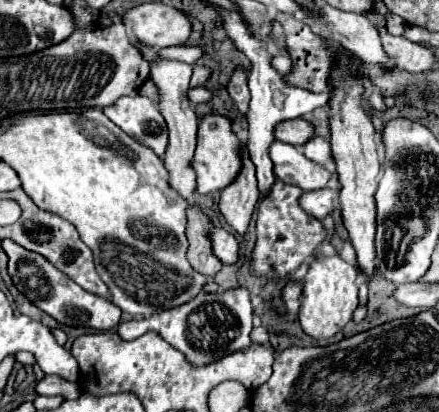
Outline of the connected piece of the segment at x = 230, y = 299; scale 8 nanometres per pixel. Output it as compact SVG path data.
M233 288L225 292L197 294L193 300L177 308L157 312L151 318L123 322L119 324L117 332L123 340L133 340L145 332L157 332L165 342L183 352L193 364L209 364L229 352L247 348L251 344L251 316L253 308L249 302L249 292L245 288Z

